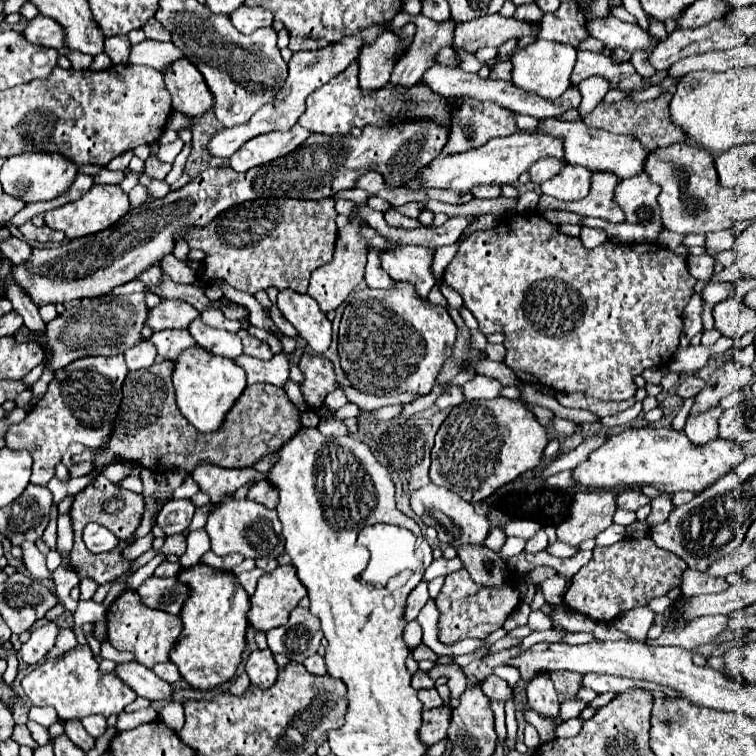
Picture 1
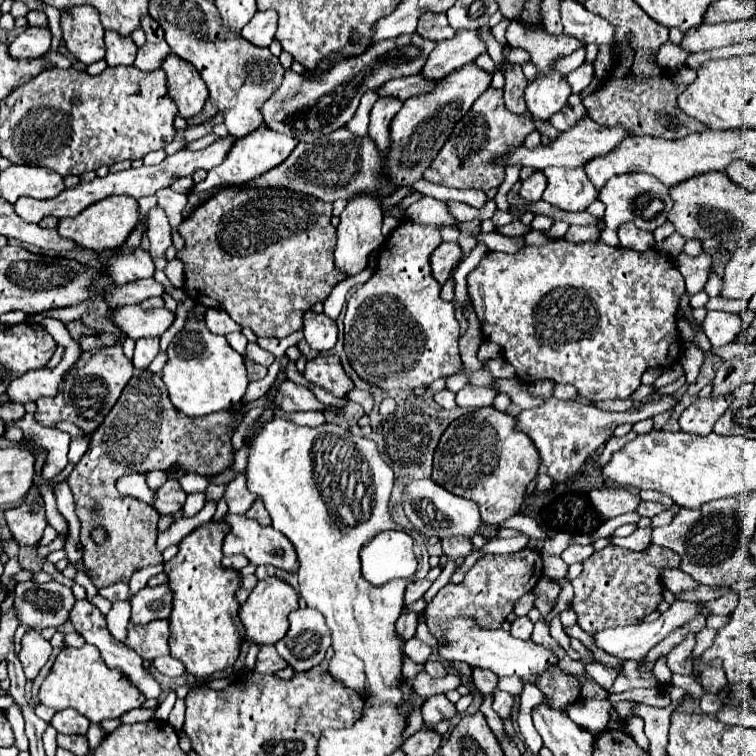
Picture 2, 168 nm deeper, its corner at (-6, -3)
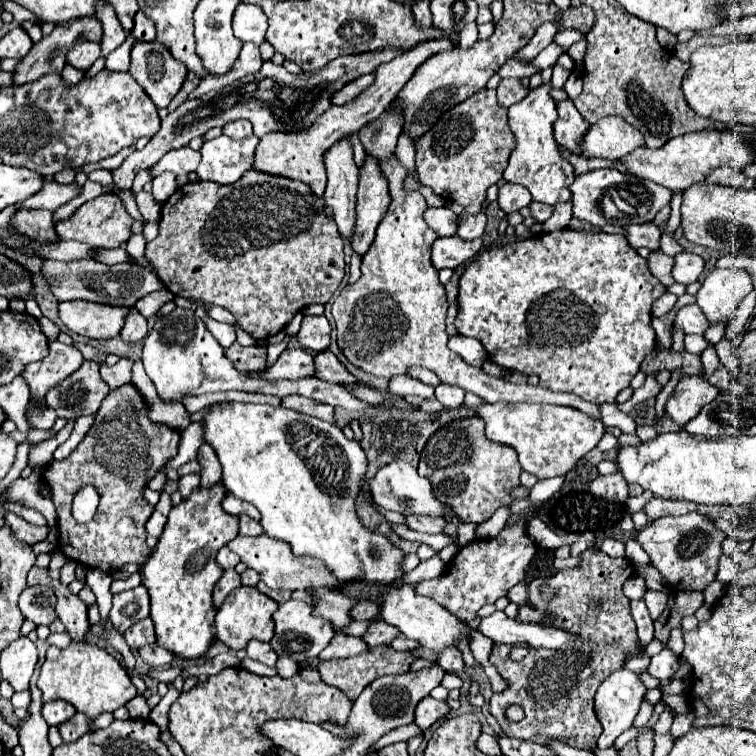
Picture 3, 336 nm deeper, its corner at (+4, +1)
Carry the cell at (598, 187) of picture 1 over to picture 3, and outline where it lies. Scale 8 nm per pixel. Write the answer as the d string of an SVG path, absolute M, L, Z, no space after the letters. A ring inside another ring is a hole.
M654 224L626 226L626 238L634 248L646 246L650 252L660 250L660 230Z

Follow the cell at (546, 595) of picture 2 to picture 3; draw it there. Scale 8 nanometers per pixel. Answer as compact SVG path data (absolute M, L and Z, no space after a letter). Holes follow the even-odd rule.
M524 579L508 591L508 598L516 604L524 604L527 599L527 588L530 582Z

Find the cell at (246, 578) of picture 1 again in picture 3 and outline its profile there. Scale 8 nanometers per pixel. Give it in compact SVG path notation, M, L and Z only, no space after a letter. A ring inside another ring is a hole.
M232 568L232 570L224 570L224 574L222 574L222 578L216 582L216 586L214 586L214 608L220 608L222 606L222 602L224 602L224 598L232 592L232 590L236 590L240 586L240 576L238 576L238 572Z

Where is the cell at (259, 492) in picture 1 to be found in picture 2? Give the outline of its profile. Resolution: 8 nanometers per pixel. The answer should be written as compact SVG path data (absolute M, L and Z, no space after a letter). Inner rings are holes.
M258 498L258 500L252 504L252 508L246 512L246 516L250 516L250 518L258 520L262 526L270 524L270 516L268 516L268 512L266 512L266 508L264 508L264 502L262 502L262 498Z

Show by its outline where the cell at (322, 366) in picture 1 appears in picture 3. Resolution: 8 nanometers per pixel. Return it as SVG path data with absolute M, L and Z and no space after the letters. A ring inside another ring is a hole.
M330 350L328 352L322 352L322 354L316 354L314 360L316 360L316 376L320 380L334 382L334 384L356 384L356 382L360 382L356 376L352 376L338 362L338 358Z

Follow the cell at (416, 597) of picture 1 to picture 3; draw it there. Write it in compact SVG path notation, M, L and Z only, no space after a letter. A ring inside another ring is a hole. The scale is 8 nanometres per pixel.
M374 620L368 630L362 634L362 640L368 646L380 646L380 644L390 644L392 638L396 638L400 634L398 628L392 628L390 624L384 624L382 620Z

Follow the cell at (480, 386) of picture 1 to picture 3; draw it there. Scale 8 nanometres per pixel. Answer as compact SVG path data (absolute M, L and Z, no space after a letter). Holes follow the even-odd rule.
M438 384L434 396L438 402L442 402L444 408L458 408L464 402L464 390L450 384Z

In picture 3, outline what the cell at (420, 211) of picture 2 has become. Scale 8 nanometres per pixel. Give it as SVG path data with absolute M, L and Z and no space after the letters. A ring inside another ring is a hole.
M448 206L428 208L424 218L438 236L454 236L458 230L458 216Z

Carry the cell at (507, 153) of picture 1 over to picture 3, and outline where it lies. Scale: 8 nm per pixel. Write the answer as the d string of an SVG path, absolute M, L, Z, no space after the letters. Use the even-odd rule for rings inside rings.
M608 116L596 122L594 126L590 126L588 134L582 140L582 150L588 158L596 156L620 160L642 146L644 138L640 136L640 132L632 124L620 120L618 116Z

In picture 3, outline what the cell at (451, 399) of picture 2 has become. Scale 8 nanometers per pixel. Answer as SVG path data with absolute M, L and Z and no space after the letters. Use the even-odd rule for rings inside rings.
M392 376L388 382L388 392L400 396L420 396L420 398L434 398L434 386L422 384L420 380L408 376Z

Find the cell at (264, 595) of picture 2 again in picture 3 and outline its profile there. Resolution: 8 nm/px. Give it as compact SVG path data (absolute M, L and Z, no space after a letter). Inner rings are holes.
M240 586L236 592L230 592L220 610L216 612L214 620L214 634L216 640L220 640L224 646L230 650L242 650L250 640L260 640L268 642L274 636L274 624L272 624L272 614L276 610L276 602L256 588L244 588Z

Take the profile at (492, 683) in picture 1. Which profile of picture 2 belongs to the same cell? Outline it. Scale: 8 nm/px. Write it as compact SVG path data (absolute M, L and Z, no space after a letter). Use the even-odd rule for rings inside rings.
M474 668L474 684L484 694L494 694L498 690L498 676L494 672L486 672L480 668Z

